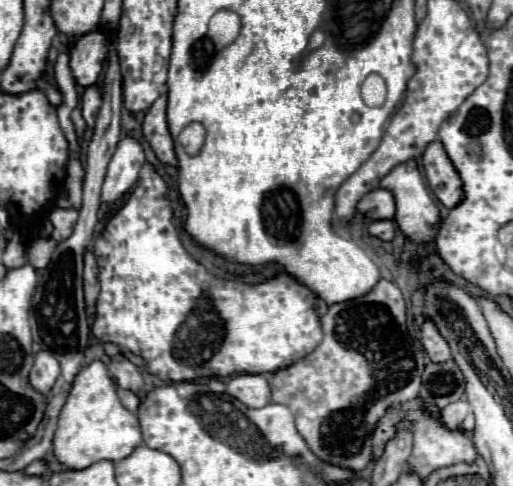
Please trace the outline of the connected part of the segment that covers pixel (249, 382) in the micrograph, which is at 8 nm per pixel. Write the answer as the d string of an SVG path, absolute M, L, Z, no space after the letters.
M236 375L228 381L226 393L248 407L264 407L270 403L270 385L264 375Z

